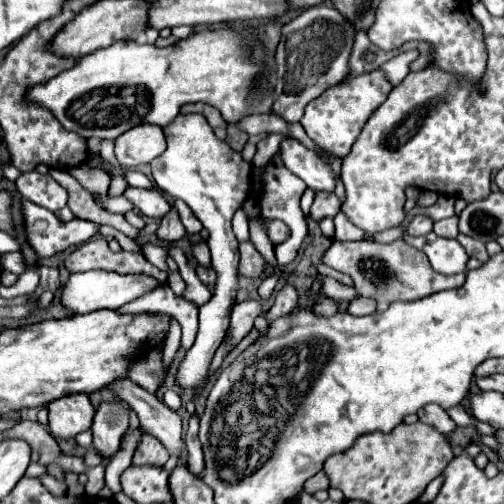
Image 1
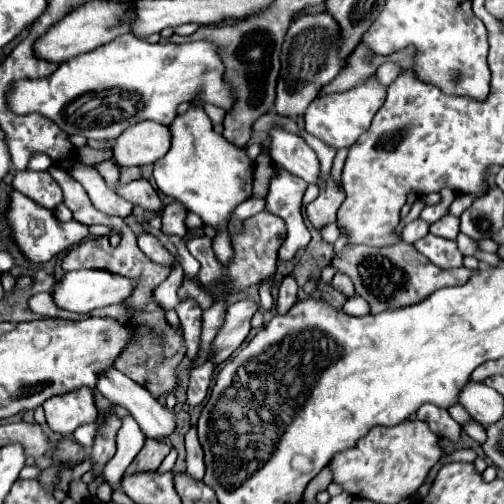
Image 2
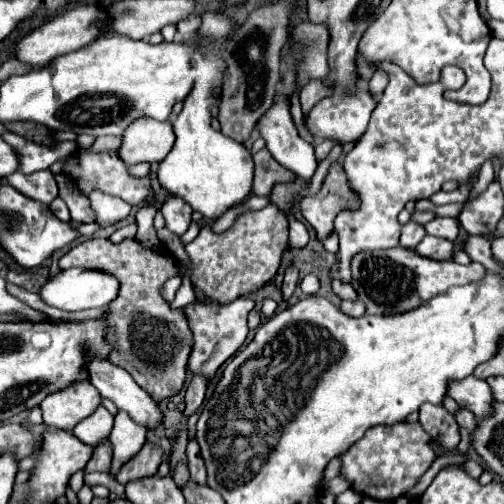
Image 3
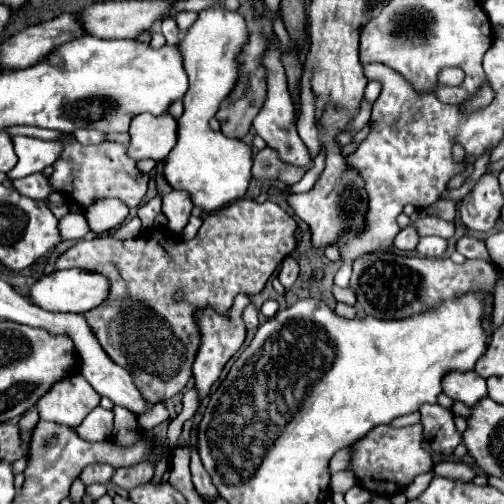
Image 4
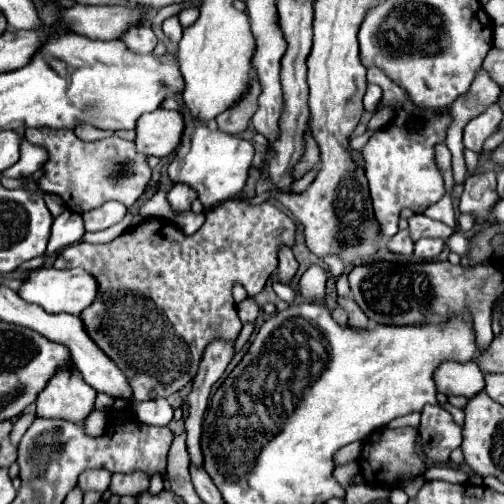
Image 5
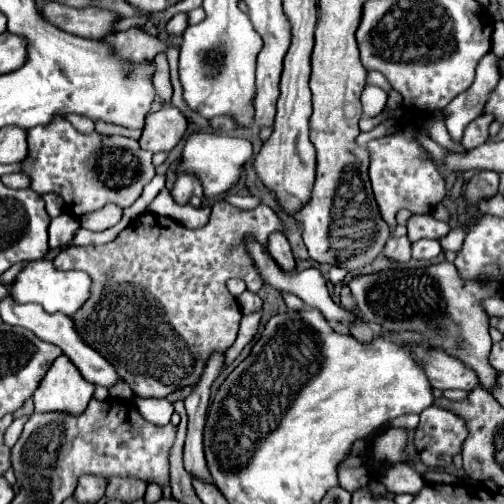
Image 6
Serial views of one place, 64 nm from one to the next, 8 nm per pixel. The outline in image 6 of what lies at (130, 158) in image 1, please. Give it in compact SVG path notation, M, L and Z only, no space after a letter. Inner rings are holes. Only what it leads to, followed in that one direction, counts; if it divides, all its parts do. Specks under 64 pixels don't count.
M164 106L146 118L140 146L150 152L168 152L184 136L188 120L176 106Z

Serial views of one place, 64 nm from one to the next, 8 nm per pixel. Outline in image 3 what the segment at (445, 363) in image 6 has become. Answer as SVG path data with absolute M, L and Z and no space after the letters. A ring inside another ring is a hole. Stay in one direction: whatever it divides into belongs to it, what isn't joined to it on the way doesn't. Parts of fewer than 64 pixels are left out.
M466 376L464 380L452 380L448 386L448 396L454 398L462 408L468 408L474 412L476 418L488 416L492 412L492 390L486 384L486 380L480 380L476 376Z

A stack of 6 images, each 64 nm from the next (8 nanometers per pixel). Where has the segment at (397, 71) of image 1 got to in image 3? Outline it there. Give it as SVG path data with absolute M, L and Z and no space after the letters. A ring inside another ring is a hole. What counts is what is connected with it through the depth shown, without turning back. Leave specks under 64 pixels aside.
M376 72L376 74L372 76L372 80L368 82L368 90L372 92L372 96L380 96L380 94L384 92L386 84L388 84L386 74L384 74L384 72Z

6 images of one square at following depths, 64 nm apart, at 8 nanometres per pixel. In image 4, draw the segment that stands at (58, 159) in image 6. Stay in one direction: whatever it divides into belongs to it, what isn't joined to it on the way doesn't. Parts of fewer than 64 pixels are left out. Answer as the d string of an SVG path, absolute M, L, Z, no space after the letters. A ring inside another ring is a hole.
M62 134L60 142L64 146L60 158L52 164L54 172L48 178L52 188L66 198L72 198L76 206L86 210L98 198L120 198L126 206L134 208L140 204L148 188L148 174L140 172L136 160L128 156L128 146L122 142L100 142L98 146L84 146L72 134Z

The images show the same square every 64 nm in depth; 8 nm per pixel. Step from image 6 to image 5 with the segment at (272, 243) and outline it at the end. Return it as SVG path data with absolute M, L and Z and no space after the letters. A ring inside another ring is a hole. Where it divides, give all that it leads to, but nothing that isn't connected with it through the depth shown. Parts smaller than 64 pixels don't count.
M280 244L280 248L278 248L278 280L282 284L288 284L294 278L296 270L298 270L298 262L296 262L292 250L288 246Z

